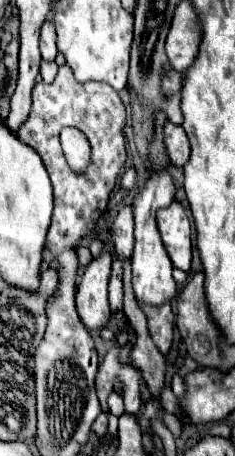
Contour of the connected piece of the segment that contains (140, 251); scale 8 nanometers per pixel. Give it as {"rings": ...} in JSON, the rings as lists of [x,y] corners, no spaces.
{"rings":[[[156,173],[148,179],[144,189],[140,189],[136,193],[136,197],[132,199],[134,221],[136,221],[136,229],[134,229],[136,245],[134,245],[134,253],[132,253],[132,289],[134,289],[138,307],[160,307],[164,303],[170,303],[178,295],[178,285],[172,277],[174,265],[162,245],[158,227],[156,227],[156,211],[160,207],[166,207],[168,203],[172,203],[174,193],[176,193],[176,189],[174,189],[172,177],[168,173]]]}

